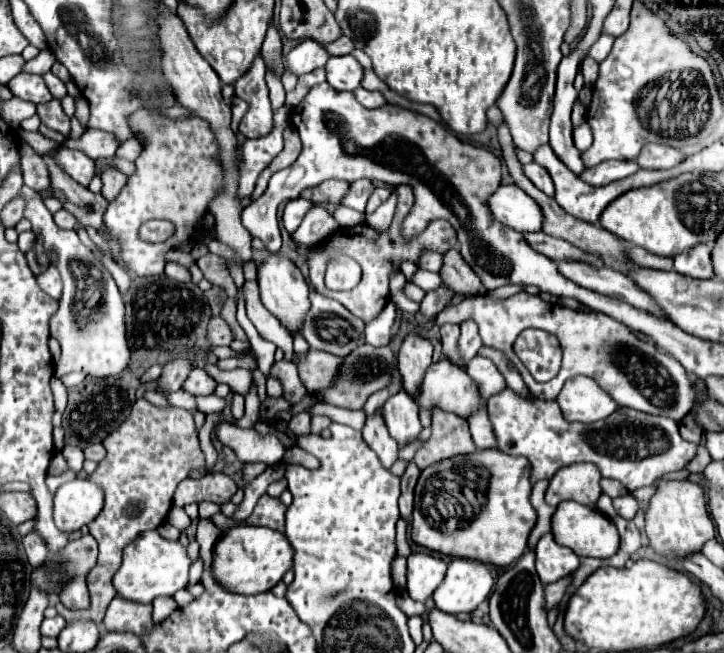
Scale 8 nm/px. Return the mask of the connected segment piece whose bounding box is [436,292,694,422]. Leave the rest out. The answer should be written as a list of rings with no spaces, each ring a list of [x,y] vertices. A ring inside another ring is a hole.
[[[518,292],[506,300],[496,300],[488,296],[470,296],[464,298],[456,306],[444,308],[438,318],[440,322],[466,322],[474,320],[482,338],[482,346],[494,348],[506,354],[510,362],[522,374],[524,384],[536,398],[556,398],[568,378],[574,376],[588,376],[598,382],[602,390],[606,390],[620,406],[634,408],[646,414],[668,416],[680,422],[692,408],[694,390],[690,388],[690,380],[686,370],[680,366],[676,358],[660,352],[654,342],[642,340],[634,330],[626,324],[598,312],[576,312],[564,308],[560,304],[548,304],[540,296],[530,296],[526,292]],[[524,328],[540,328],[554,334],[560,340],[564,350],[562,368],[556,378],[550,382],[536,382],[519,358],[516,358],[512,344],[516,336]]]

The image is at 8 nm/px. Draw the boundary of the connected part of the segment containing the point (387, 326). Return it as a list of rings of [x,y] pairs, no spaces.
[[[388,304],[372,322],[366,324],[366,342],[370,342],[372,346],[388,344],[394,322],[396,322],[396,308]]]

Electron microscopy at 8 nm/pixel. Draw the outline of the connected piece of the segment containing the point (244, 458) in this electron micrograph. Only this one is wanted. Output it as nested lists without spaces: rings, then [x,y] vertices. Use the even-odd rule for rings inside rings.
[[[220,423],[214,427],[215,438],[230,446],[240,462],[264,462],[276,466],[282,462],[286,446],[276,434],[258,434],[254,428],[238,428],[231,423]]]

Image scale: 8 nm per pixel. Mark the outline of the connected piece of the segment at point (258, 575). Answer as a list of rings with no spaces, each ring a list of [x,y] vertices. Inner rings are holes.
[[[240,524],[236,528],[226,530],[218,538],[214,546],[212,572],[216,580],[230,592],[260,594],[272,590],[282,580],[282,576],[292,568],[292,564],[294,564],[294,546],[290,546],[290,540],[282,532],[264,526]]]

